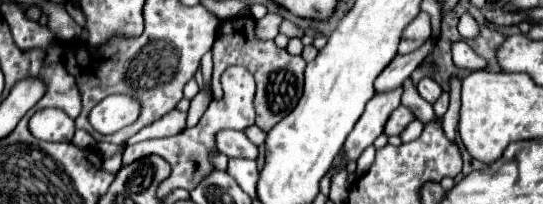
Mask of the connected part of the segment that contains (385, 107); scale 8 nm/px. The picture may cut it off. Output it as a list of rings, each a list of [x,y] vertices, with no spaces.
[[[396,88],[390,92],[378,92],[366,104],[362,118],[356,122],[350,138],[346,138],[346,160],[356,160],[372,142],[384,132],[384,124],[388,122],[390,114],[400,106],[404,88]]]

